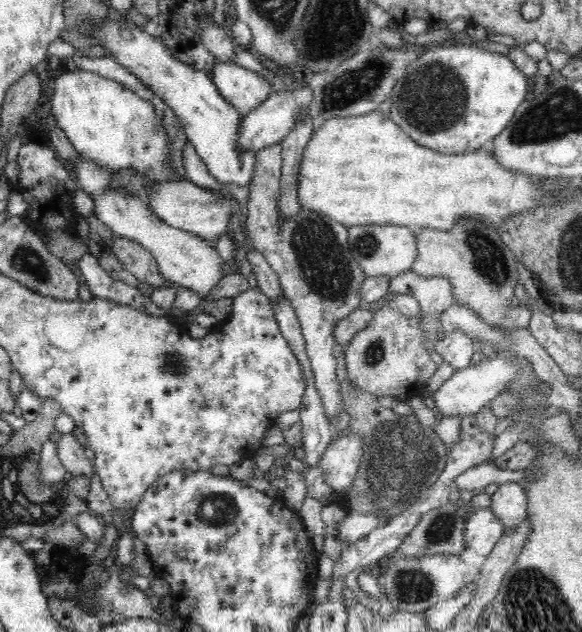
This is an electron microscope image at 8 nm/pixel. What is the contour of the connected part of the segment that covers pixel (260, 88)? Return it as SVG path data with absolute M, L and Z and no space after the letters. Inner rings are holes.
M216 62L212 74L219 94L242 115L261 104L273 90L262 75L233 62Z

